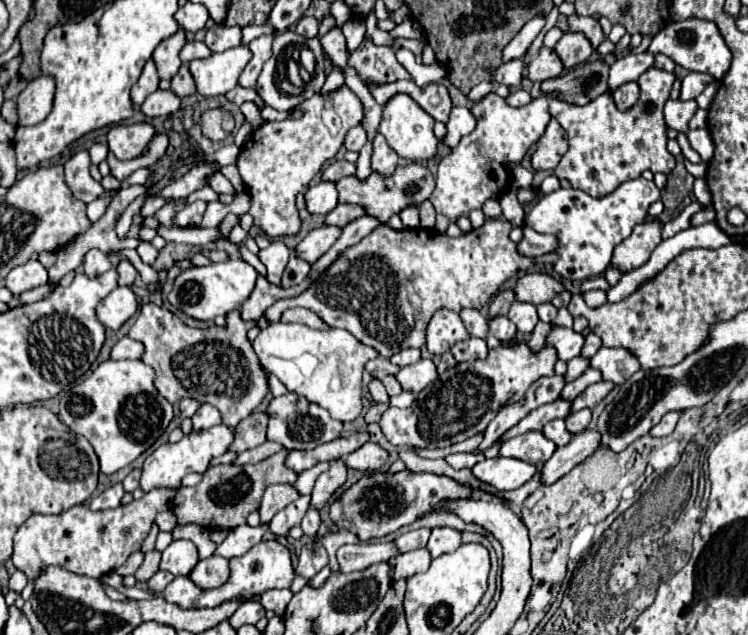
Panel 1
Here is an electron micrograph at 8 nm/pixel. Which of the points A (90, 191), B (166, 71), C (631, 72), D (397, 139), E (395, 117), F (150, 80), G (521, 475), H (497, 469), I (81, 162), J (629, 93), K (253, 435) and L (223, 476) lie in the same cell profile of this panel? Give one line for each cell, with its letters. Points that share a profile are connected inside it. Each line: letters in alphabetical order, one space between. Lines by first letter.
A I
B
C
D E
F
G H
J
K
L

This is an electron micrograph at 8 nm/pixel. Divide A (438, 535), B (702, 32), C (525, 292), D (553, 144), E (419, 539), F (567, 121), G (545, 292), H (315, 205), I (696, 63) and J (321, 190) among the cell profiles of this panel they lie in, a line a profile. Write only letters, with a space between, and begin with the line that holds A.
A
B I
C G
D
E
F
H J

